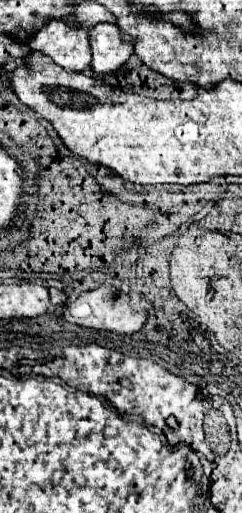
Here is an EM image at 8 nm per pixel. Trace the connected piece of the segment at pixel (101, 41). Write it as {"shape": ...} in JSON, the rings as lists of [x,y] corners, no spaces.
{"shape":[[[100,23],[92,29],[92,69],[98,75],[116,73],[134,53],[134,43],[122,39],[122,31],[112,23]]]}

